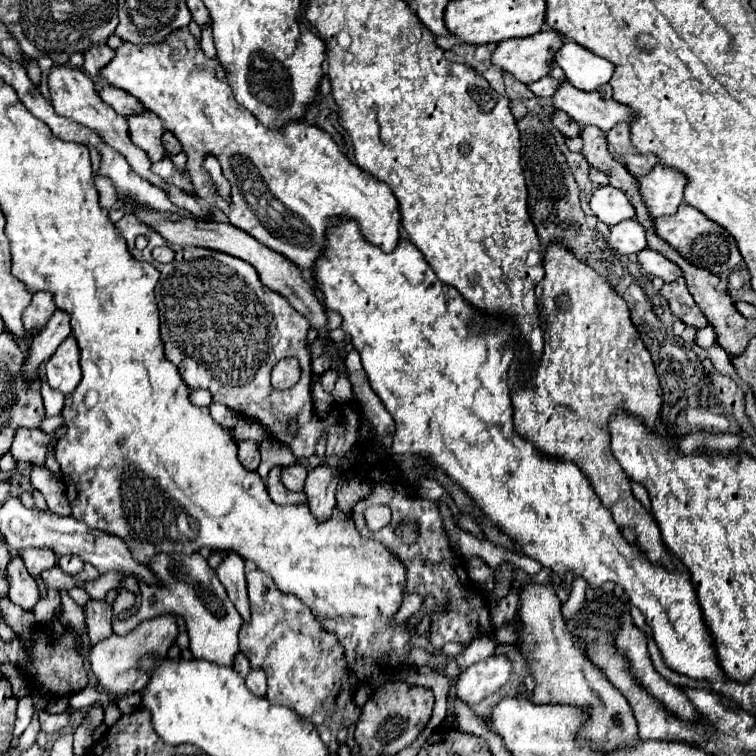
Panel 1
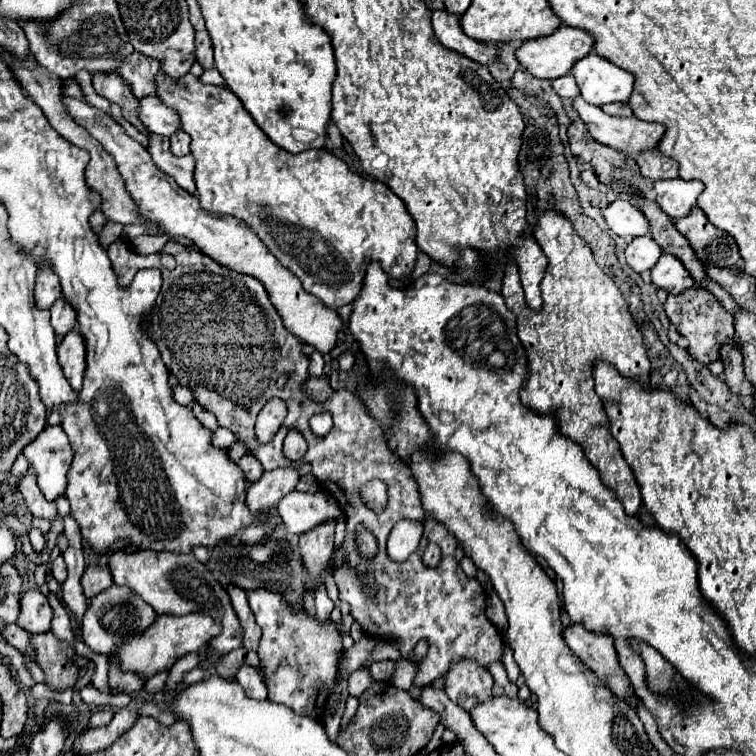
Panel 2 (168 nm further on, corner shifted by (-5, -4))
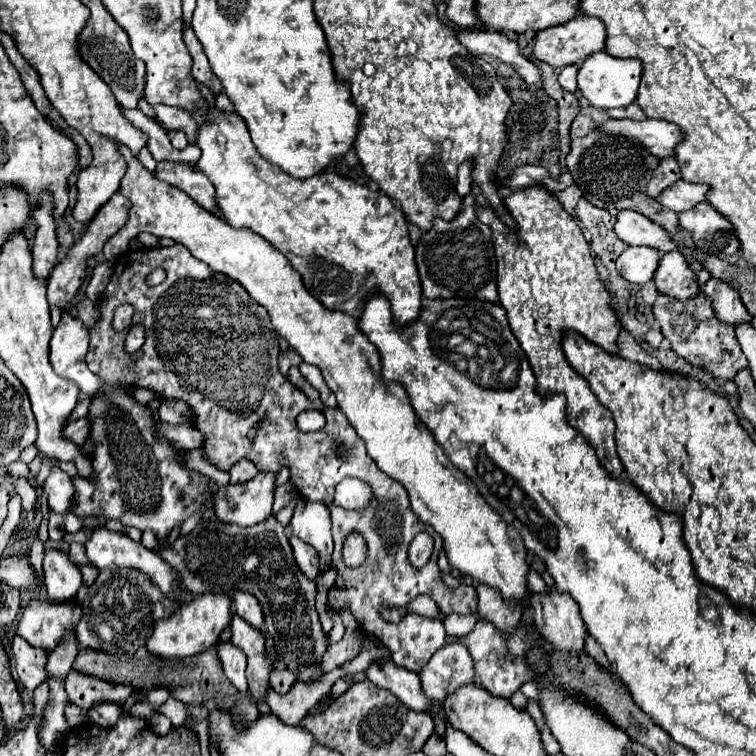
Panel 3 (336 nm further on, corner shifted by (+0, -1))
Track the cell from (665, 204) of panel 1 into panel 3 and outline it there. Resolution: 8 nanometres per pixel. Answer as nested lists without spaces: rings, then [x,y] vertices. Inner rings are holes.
[[[680,179],[676,185],[670,185],[664,195],[660,195],[660,203],[676,213],[682,213],[704,201],[708,191],[708,185],[696,185]]]

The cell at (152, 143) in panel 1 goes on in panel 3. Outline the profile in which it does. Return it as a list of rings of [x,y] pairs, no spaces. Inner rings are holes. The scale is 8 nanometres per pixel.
[[[162,161],[156,167],[156,177],[160,181],[184,191],[186,195],[190,195],[206,211],[220,215],[216,201],[214,201],[214,195],[216,195],[214,185],[198,169],[188,169],[188,165],[172,165],[170,161]]]

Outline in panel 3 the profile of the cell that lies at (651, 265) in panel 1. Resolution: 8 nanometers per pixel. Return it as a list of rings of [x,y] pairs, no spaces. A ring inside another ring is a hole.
[[[680,251],[662,255],[654,281],[660,293],[678,301],[692,299],[696,293],[700,293],[696,273],[690,269],[686,257]]]

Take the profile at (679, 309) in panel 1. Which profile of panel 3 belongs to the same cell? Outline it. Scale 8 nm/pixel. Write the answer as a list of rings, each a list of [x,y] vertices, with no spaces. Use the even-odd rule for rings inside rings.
[[[660,293],[652,305],[652,313],[662,329],[662,335],[668,339],[670,349],[676,355],[684,357],[688,363],[708,369],[716,379],[730,381],[736,377],[738,371],[748,367],[748,361],[740,349],[740,343],[736,341],[732,325],[722,323],[716,317],[716,313],[712,309],[712,301],[708,301],[708,297],[704,293],[700,293],[698,297],[688,299],[688,301],[676,301],[676,299]]]

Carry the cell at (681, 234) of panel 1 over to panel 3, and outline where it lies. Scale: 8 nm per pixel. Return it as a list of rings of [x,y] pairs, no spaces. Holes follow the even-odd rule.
[[[702,201],[692,211],[684,211],[678,217],[680,225],[692,233],[696,245],[704,253],[734,255],[740,249],[734,225],[708,201]]]

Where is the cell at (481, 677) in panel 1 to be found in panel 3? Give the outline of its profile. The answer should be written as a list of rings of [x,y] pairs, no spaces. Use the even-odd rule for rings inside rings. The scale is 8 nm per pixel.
[[[448,643],[418,671],[422,693],[428,699],[442,701],[452,689],[474,679],[472,657],[464,645]]]

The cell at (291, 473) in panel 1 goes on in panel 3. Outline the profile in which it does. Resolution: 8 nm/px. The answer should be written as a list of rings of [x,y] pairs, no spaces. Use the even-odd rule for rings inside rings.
[[[258,473],[244,485],[220,487],[214,493],[214,513],[224,523],[236,523],[250,527],[272,515],[274,501],[274,477],[272,473]]]

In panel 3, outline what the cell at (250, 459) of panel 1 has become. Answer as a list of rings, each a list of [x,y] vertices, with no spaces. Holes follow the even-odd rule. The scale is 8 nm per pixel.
[[[238,461],[236,465],[232,465],[230,469],[230,483],[246,483],[252,477],[258,475],[256,465],[252,465],[252,461]]]

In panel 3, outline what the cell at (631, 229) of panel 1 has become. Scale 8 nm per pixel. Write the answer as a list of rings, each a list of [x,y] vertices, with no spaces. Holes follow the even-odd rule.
[[[628,247],[616,261],[620,275],[636,285],[644,285],[654,279],[654,273],[660,263],[660,253],[656,249]]]

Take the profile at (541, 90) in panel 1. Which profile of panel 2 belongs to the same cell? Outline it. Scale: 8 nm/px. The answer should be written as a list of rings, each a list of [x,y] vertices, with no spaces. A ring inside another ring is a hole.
[[[571,74],[553,80],[551,86],[553,86],[555,94],[561,96],[561,98],[575,98],[575,96],[579,96],[579,92],[577,92],[577,84],[575,84],[575,80],[573,80]]]

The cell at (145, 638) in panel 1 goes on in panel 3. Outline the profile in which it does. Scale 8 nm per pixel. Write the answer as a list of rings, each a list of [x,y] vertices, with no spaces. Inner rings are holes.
[[[224,593],[196,595],[192,601],[182,603],[172,617],[160,619],[154,625],[154,633],[148,639],[146,647],[150,653],[156,653],[158,657],[178,657],[178,659],[190,657],[216,645],[220,639],[220,633],[230,625],[230,621],[232,621],[232,609],[230,609],[228,595]]]

